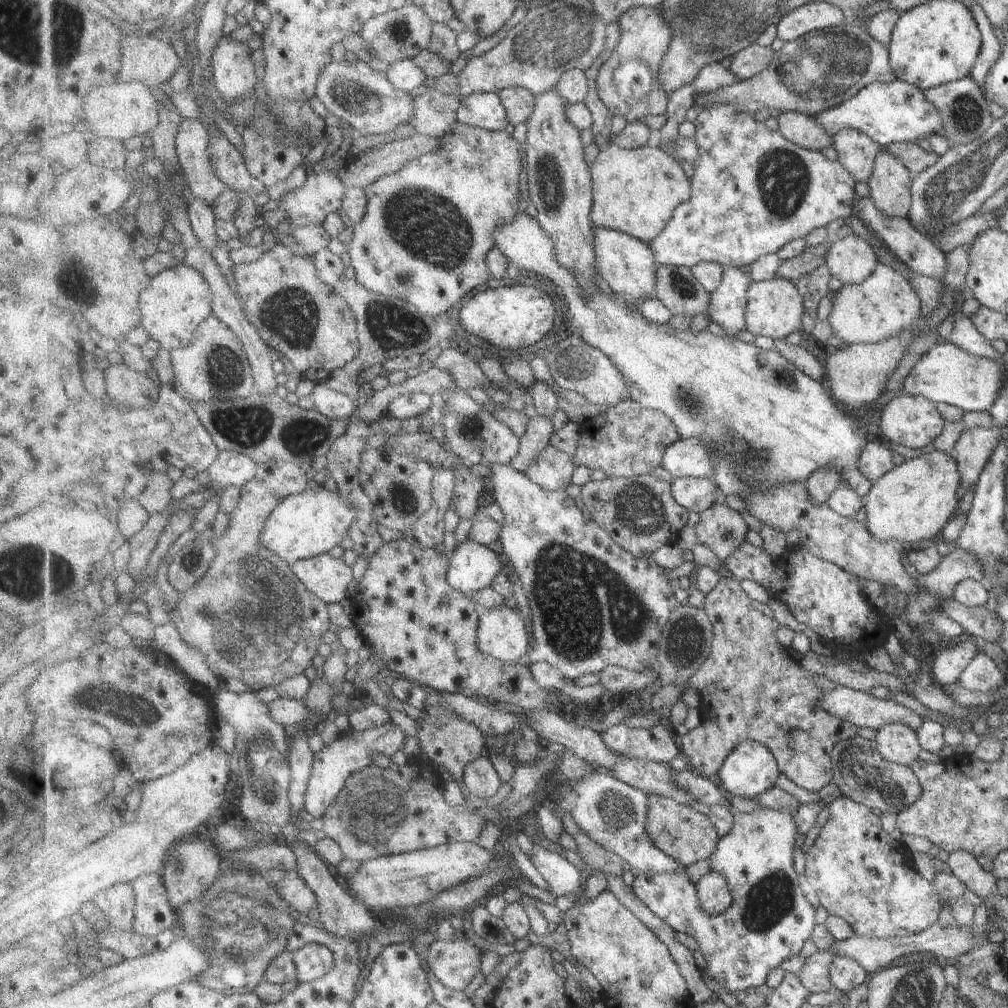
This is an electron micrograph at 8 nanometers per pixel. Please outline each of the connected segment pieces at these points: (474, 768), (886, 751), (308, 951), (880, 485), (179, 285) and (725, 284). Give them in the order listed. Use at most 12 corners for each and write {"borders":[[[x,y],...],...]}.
{"borders":[[[489,754],[472,762],[464,774],[466,791],[493,798],[501,790]],[[899,723],[877,729],[881,758],[898,765],[917,759],[916,732]],[[306,941],[293,949],[298,982],[331,973],[336,954]],[[932,451],[880,476],[863,498],[876,541],[933,544],[961,477]],[[179,265],[141,294],[147,332],[189,346],[212,316],[212,290]],[[725,267],[712,293],[709,317],[725,336],[749,331],[752,280],[739,267]]]}

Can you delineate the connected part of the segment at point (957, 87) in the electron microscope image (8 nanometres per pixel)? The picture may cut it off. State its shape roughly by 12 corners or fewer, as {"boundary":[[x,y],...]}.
{"boundary":[[965,75],[922,93],[949,148],[977,140],[993,118]]}

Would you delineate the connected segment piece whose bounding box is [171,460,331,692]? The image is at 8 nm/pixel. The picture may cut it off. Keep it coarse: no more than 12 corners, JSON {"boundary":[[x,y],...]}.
{"boundary":[[260,463],[171,621],[254,692],[303,674],[326,602],[261,540],[297,463]]}

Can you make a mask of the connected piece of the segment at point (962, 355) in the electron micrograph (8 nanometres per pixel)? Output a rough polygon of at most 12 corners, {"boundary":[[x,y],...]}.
{"boundary":[[945,341],[903,380],[933,404],[987,412],[1004,364]]}

